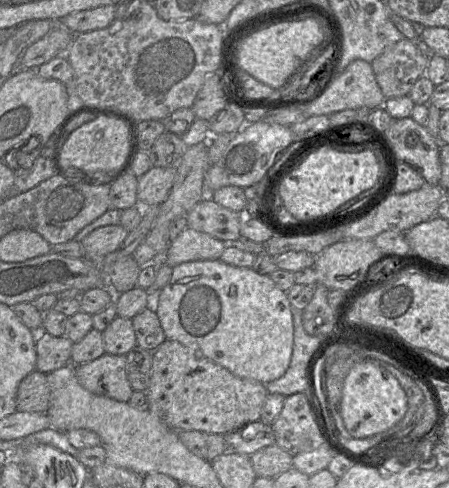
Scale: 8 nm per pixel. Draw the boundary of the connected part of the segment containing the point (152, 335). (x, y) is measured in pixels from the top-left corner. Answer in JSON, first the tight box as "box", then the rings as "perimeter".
{"box":[132,308,167,352],"perimeter":[[[145,308],[132,319],[137,346],[153,352],[167,338],[155,311]]]}

